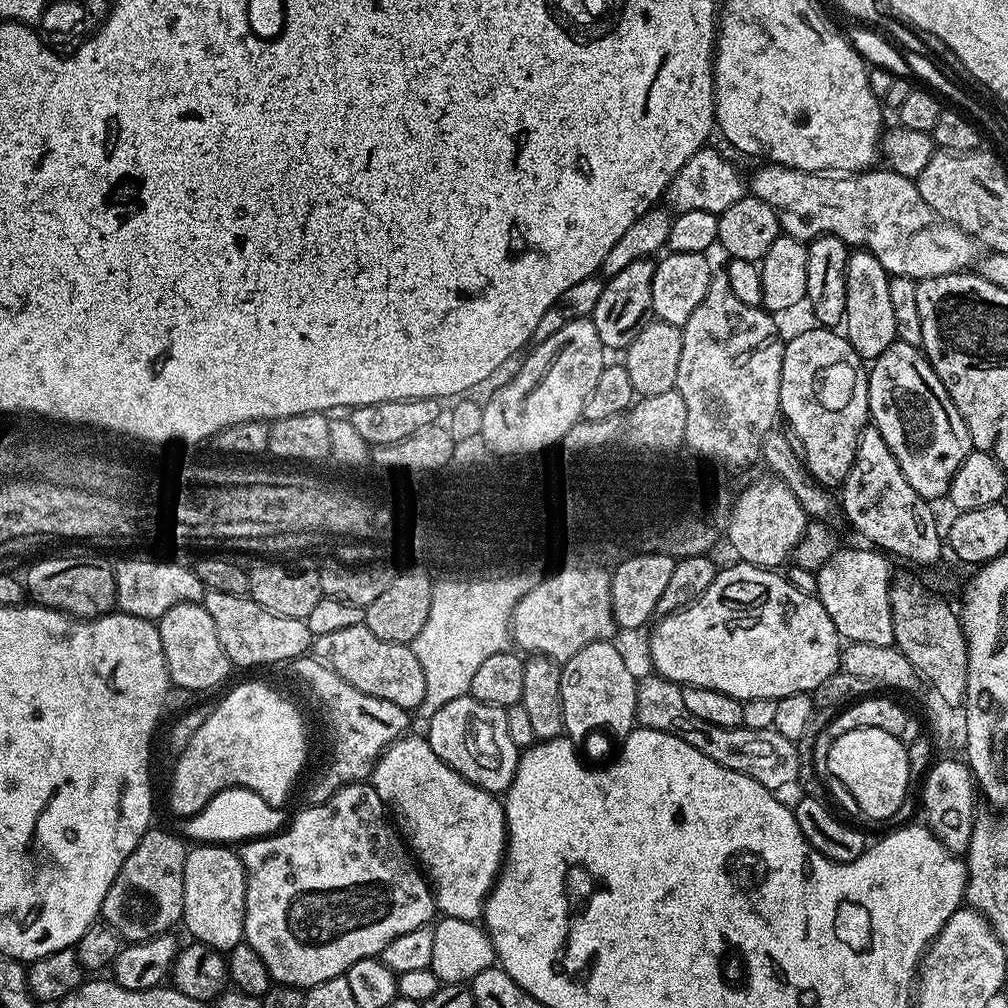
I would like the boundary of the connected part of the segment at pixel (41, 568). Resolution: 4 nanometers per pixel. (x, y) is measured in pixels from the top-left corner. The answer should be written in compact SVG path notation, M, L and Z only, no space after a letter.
M36 558L22 579L27 595L41 608L53 608L78 620L96 620L116 608L112 568L104 564L63 564L54 558Z

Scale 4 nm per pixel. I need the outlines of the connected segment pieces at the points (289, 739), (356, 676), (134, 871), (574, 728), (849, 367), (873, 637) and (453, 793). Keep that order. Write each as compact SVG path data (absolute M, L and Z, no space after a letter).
M248 680L245 684L240 684L237 688L230 689L220 701L215 701L212 713L206 718L206 722L202 722L202 726L198 726L198 730L194 733L194 738L190 738L190 742L186 742L184 749L175 757L176 765L172 768L172 785L168 788L168 804L172 807L174 815L180 816L179 818L187 818L198 814L219 792L226 791L228 788L248 788L264 798L270 807L283 809L288 800L288 795L292 792L292 787L296 784L296 779L300 776L300 771L304 768L304 759L307 756L308 736L304 733L304 720L300 717L299 710L286 697L279 696L270 685L259 684L256 680Z
M364 623L315 637L310 652L330 670L334 670L338 678L350 682L354 690L362 690L362 694L394 702L394 706L409 710L416 710L422 702L426 678L422 675L422 666L418 666L418 658L411 647L378 638L378 634L372 633Z
M149 827L148 832L138 842L138 846L134 846L130 858L122 862L122 870L118 870L118 878L110 882L110 890L106 890L106 898L100 907L103 923L113 928L124 942L143 942L160 936L163 932L172 932L175 924L181 923L184 914L182 874L186 870L189 845L176 832L177 837L172 832L163 832L156 827Z
M612 640L590 642L574 654L574 658L563 661L562 678L562 714L564 732L573 741L583 741L591 732L603 730L613 738L623 738L636 724L636 685L637 673L632 673L624 656L615 648Z
M817 326L785 343L780 375L780 416L788 419L787 427L802 438L805 447L803 461L808 465L808 472L814 479L825 486L843 485L850 474L850 466L854 466L856 448L860 444L860 431L870 420L868 374L865 365L858 359L854 346L850 346L847 335Z
M842 546L818 569L816 599L826 610L828 623L833 624L841 638L848 642L870 642L870 646L892 644L892 607L890 594L894 571L893 561L883 551L872 546L848 548Z
M412 735L401 736L382 753L372 771L371 786L378 790L385 809L394 814L407 847L431 887L437 913L479 921L508 846L503 803L446 766L423 735Z

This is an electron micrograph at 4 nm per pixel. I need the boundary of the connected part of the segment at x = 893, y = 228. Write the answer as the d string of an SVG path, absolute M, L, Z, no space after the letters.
M765 163L760 167L764 168L758 169L753 174L752 182L750 178L751 195L762 198L762 202L766 202L776 211L780 219L780 227L785 236L792 236L795 240L805 242L814 240L818 236L836 236L840 241L851 246L853 249L866 250L870 254L874 254L874 258L878 258L878 262L882 262L882 266L888 272L889 277L905 276L917 282L926 278L938 278L951 272L963 272L971 269L978 259L978 245L976 241L964 232L959 232L953 224L946 222L938 214L934 214L934 210L930 210L930 206L926 206L926 202L922 202L922 194L918 194L915 180L906 178L902 174L891 170L883 170L884 172L876 172L877 170L865 170L862 172L807 172L806 170L794 170L781 164L770 163Z

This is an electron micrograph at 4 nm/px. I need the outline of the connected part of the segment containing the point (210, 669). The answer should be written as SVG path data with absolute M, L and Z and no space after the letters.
M203 603L179 604L174 606L174 610L166 610L166 614L158 621L158 639L160 652L166 654L169 681L175 687L177 684L188 692L208 692L211 688L218 687L231 672L234 672L231 658L226 654L226 650L222 650L222 642L218 642L218 630L214 630L214 618L210 618Z

